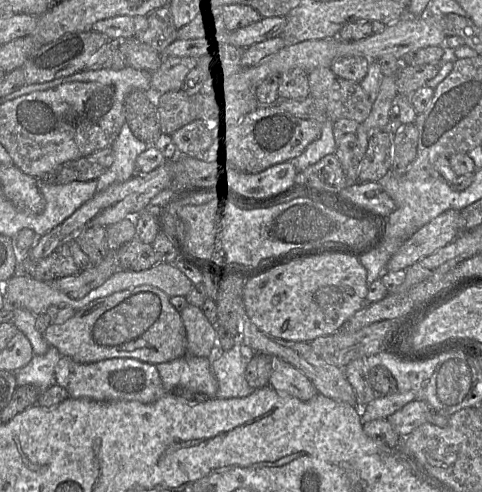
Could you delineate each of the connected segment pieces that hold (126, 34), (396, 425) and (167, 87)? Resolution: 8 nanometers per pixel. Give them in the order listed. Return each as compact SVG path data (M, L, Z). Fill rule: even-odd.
M121 15L102 19L92 29L112 41L135 37L139 31L147 29L147 15Z
M414 400L390 415L387 420L401 437L407 437L414 429L427 422L432 408L422 400Z
M165 57L159 68L151 72L151 86L157 93L181 90L191 68L197 67L194 57Z

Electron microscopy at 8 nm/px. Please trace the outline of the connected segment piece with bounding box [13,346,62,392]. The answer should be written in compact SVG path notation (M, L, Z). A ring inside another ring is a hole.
M50 346L43 355L35 355L31 361L14 373L17 386L33 385L41 392L55 383L55 366L61 354L58 349Z

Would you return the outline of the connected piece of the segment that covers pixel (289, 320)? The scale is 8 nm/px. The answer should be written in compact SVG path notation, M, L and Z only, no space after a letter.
M340 253L310 256L251 278L245 282L243 290L245 312L260 331L286 341L311 342L318 337L333 334L367 303L367 270L359 258Z

